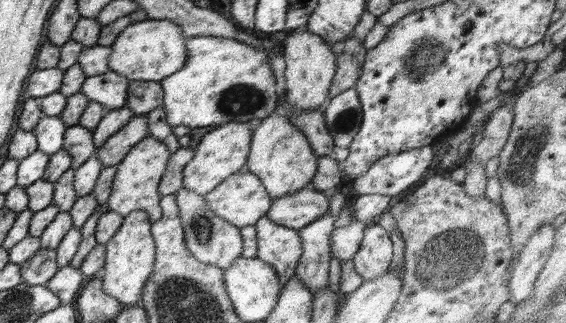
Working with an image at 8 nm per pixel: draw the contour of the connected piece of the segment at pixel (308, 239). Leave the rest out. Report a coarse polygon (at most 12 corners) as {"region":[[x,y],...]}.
{"region":[[332,212],[299,229],[295,274],[313,295],[328,286]]}

